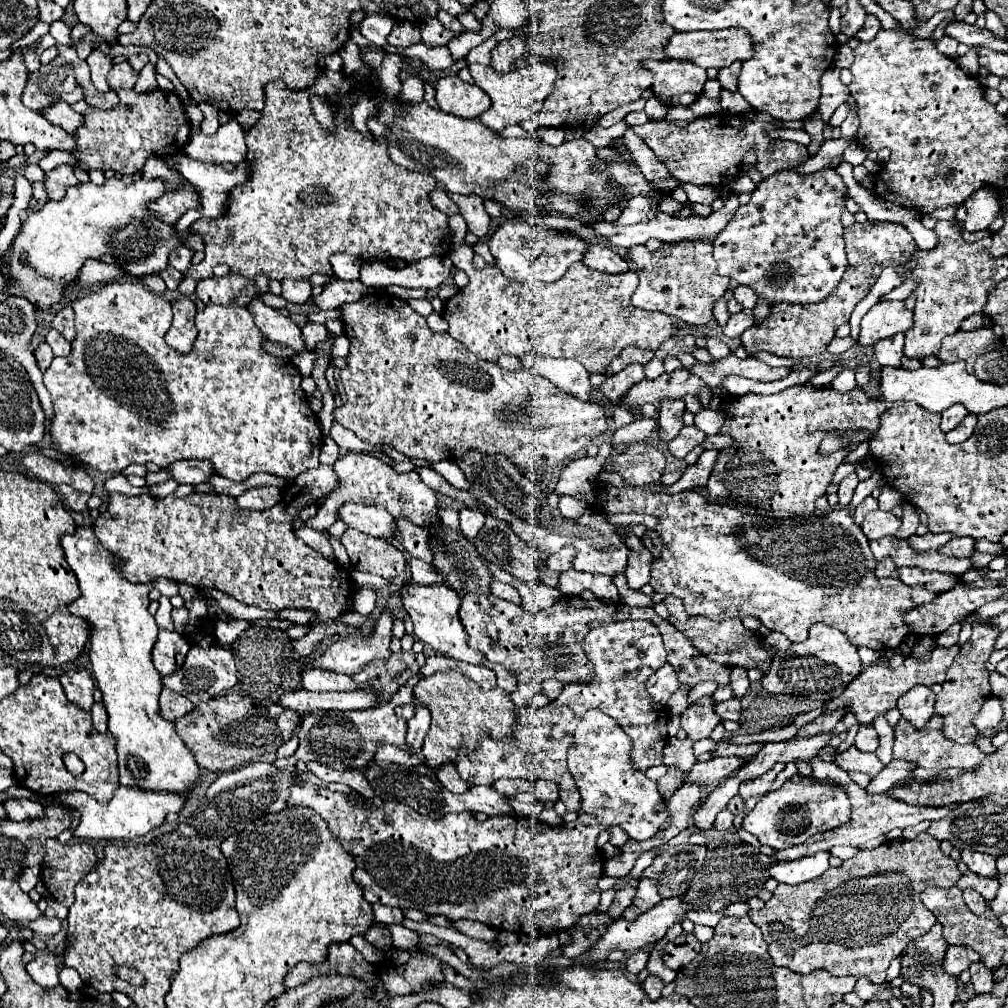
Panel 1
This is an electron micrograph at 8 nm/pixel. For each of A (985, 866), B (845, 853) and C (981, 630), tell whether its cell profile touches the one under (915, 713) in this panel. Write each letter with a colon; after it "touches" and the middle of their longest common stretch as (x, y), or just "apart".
A: apart
B: apart
C: touches (934, 704)

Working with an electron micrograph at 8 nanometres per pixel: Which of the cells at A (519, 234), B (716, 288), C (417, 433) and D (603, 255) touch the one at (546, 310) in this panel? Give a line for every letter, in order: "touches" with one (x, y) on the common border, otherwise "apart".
A: touches (533, 281)
B: touches (642, 308)
C: touches (469, 349)
D: touches (603, 271)

